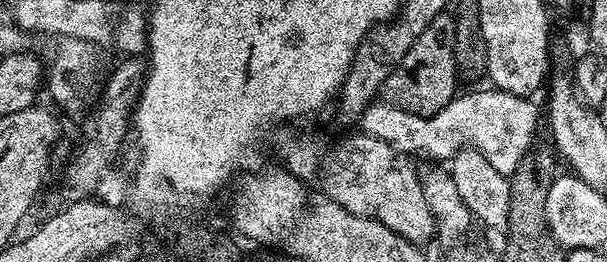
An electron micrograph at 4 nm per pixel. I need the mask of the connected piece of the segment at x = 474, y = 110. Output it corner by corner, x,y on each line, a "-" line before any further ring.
487,88
457,94
441,111
428,117
375,101
363,112
358,125
368,137
382,139
399,153
428,155
434,161
446,161
462,148
474,148
486,156
496,171
510,177
537,140
536,128
542,125
542,113
536,110
535,100

